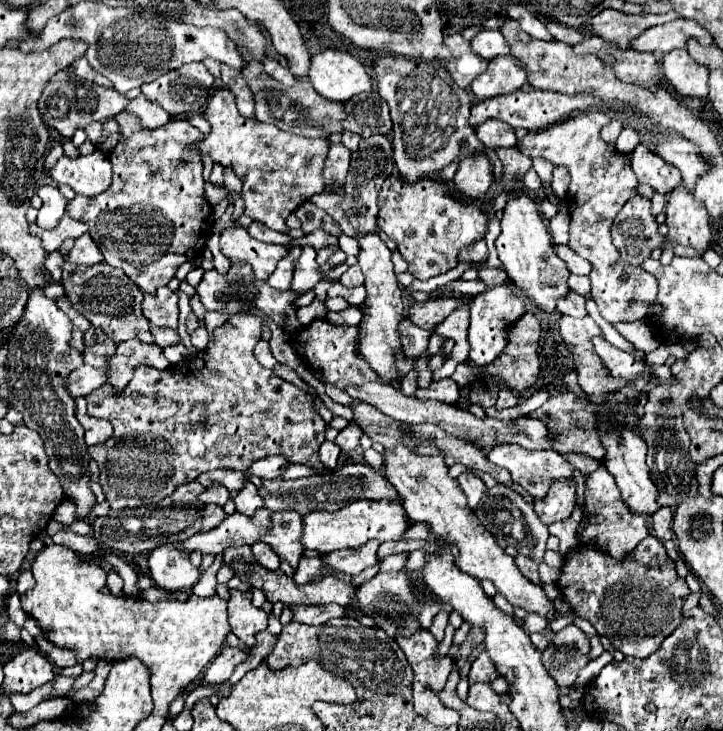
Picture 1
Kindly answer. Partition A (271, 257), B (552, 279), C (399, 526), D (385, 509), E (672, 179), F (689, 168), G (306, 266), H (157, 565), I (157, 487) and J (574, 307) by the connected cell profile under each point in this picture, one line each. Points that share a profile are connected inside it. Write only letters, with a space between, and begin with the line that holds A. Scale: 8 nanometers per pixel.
A
B
C D
E
F
G
H
I
J

